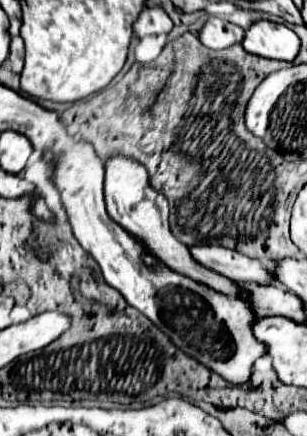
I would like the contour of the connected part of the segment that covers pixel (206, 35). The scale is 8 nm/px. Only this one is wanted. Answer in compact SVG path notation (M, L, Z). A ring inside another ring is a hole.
M208 18L208 22L202 26L202 30L198 34L200 42L214 50L228 48L228 46L240 42L242 36L244 36L244 30L240 26L234 26L220 18Z

